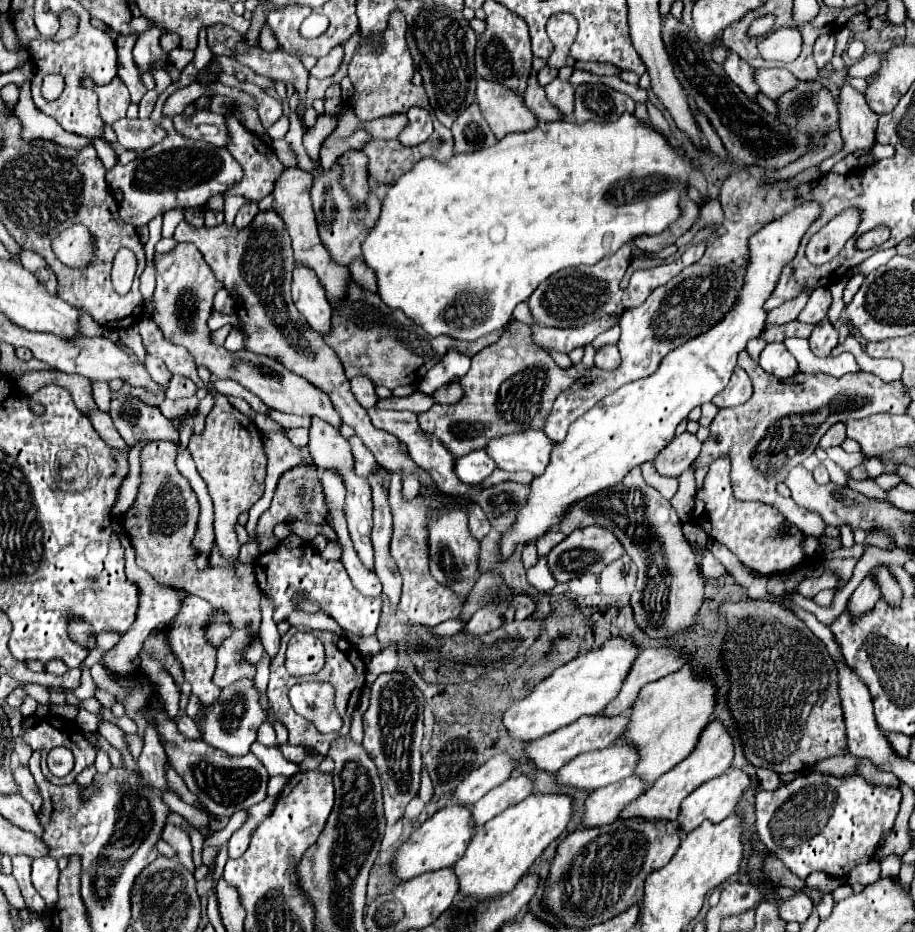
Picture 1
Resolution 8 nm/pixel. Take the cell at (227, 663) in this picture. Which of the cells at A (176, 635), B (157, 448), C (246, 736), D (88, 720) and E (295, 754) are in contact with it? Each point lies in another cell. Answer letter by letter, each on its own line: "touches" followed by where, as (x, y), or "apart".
A: touches (215, 670)
B: touches (245, 627)
C: touches (237, 681)
D: apart
E: apart

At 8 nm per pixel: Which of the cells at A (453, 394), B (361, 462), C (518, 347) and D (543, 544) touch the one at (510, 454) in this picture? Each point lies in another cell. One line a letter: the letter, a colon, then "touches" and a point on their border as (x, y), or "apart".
A: apart
B: apart
C: touches (513, 433)
D: apart

